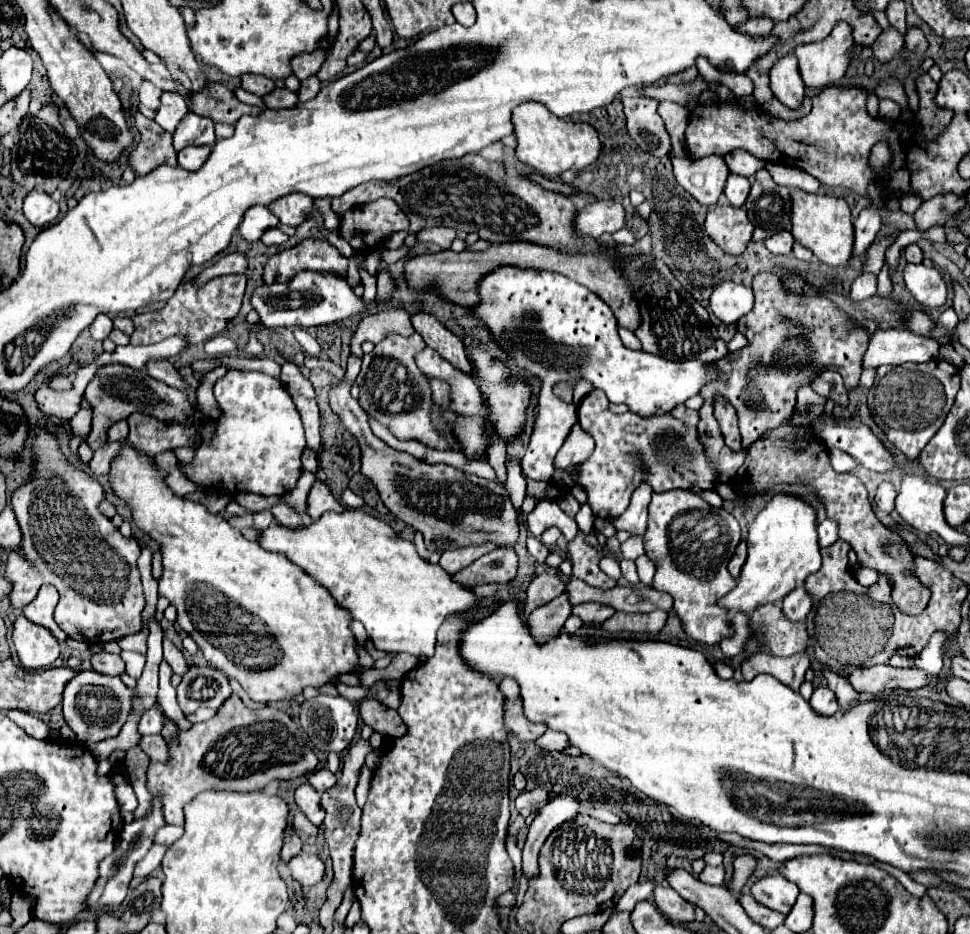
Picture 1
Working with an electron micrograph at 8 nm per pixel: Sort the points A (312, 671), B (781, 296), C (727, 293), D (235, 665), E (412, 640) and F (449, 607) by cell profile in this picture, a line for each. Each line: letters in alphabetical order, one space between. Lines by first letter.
A D
B
C
E F

